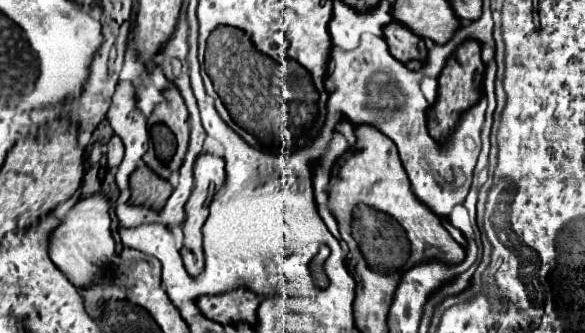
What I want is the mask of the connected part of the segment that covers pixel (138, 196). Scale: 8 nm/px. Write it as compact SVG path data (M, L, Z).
M140 165L130 177L130 193L130 205L148 205L160 211L164 207L164 201L168 201L172 187L168 181L152 173L146 165Z

